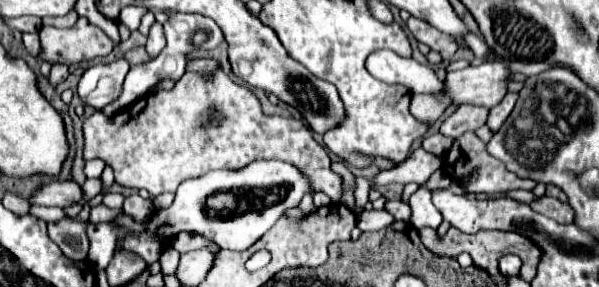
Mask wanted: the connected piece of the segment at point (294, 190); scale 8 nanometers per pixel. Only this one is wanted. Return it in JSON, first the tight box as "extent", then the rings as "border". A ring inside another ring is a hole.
{"extent":[112,161,310,265],"border":[[[254,161],[234,171],[210,171],[202,177],[186,179],[178,187],[174,203],[168,209],[160,209],[160,211],[156,209],[152,219],[148,219],[148,223],[138,225],[138,221],[134,221],[126,213],[112,219],[114,227],[128,231],[118,239],[116,249],[134,253],[146,265],[152,265],[160,259],[166,239],[172,239],[178,233],[188,231],[188,233],[204,235],[206,239],[218,243],[222,249],[246,251],[266,231],[272,229],[272,225],[282,217],[286,209],[296,207],[304,197],[304,193],[308,191],[310,187],[306,179],[302,179],[302,175],[298,175],[298,171],[290,167],[290,163],[282,163],[282,161]],[[214,193],[226,193],[226,197],[234,195],[234,203],[228,203],[218,211],[208,211],[206,201]]]}

